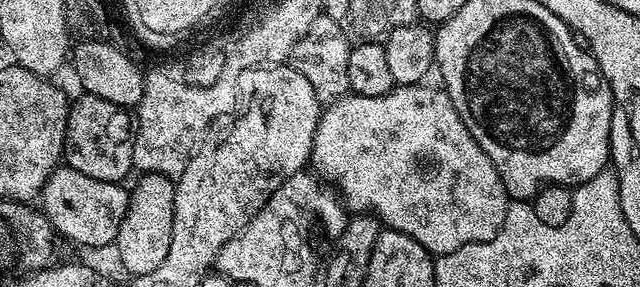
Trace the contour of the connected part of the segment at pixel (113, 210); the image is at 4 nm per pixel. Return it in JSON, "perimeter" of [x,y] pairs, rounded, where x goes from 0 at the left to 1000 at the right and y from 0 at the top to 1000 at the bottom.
{"perimeter":[[[103,568],[94,571],[80,599],[64,676],[64,735],[77,767],[94,829],[106,826],[123,854],[138,854],[142,868],[155,868],[159,854],[172,857],[178,843],[183,805],[189,791],[189,763],[195,763],[195,735],[205,704],[203,669],[184,631],[159,631],[139,624],[139,610],[127,610],[127,596],[114,596]]]}

